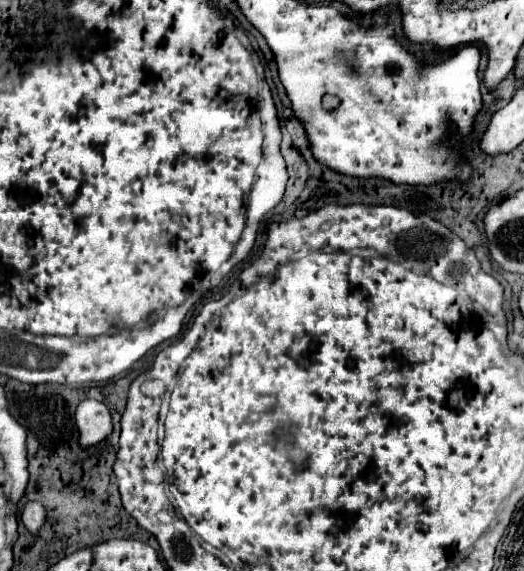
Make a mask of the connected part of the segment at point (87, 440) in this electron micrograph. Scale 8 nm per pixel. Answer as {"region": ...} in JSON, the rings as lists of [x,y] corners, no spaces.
{"region":[[[86,398],[76,406],[74,422],[78,428],[78,444],[82,448],[98,446],[112,434],[110,410],[102,402],[92,398]]]}

